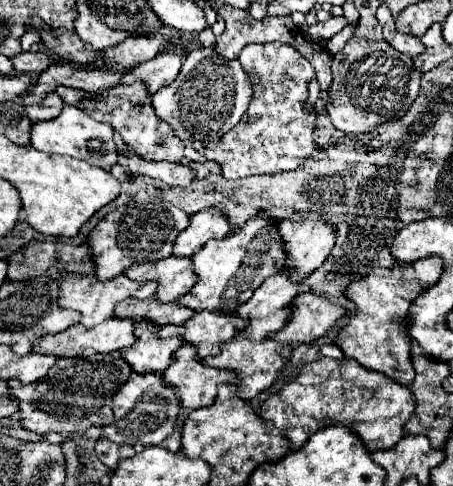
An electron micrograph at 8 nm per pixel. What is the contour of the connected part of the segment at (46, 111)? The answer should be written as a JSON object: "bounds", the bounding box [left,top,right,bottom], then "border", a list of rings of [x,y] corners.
{"bounds":[26,93,64,123],"border":[[[48,93],[48,97],[40,105],[26,107],[26,113],[28,113],[30,121],[36,123],[36,121],[48,121],[48,119],[58,117],[62,107],[64,107],[64,101],[56,93]]]}

